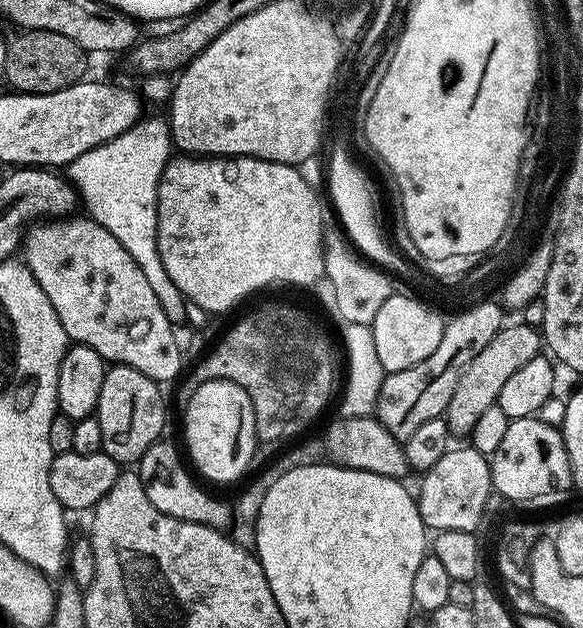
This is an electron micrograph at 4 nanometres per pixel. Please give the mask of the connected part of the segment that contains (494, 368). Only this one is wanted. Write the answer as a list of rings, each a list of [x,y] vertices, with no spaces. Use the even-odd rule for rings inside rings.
[[[518,320],[514,326],[502,325],[500,332],[491,340],[491,344],[487,344],[487,348],[483,348],[483,352],[479,352],[479,356],[475,356],[475,360],[471,360],[471,364],[467,364],[463,376],[459,376],[459,384],[455,384],[451,404],[445,409],[443,415],[449,424],[450,431],[454,435],[468,435],[475,426],[475,420],[479,420],[479,416],[483,416],[483,412],[487,412],[487,408],[497,405],[497,397],[499,392],[503,392],[503,384],[507,384],[507,380],[511,380],[511,376],[515,376],[515,372],[519,368],[523,368],[523,364],[527,364],[527,360],[538,357],[542,350],[543,334],[536,325],[524,320]]]

